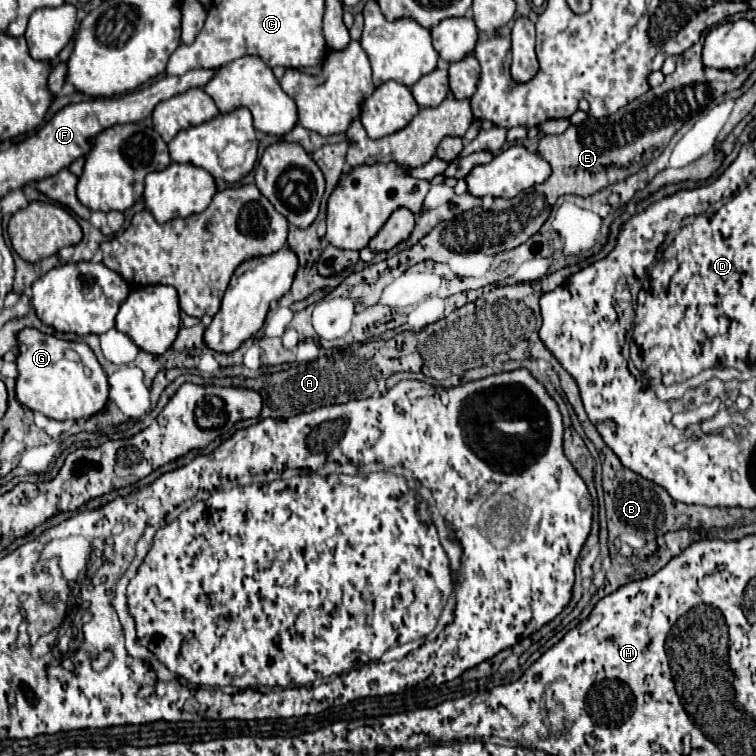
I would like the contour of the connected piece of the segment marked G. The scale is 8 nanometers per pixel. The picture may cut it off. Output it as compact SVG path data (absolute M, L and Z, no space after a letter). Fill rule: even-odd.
M25 327L17 333L17 343L19 375L15 383L15 397L21 405L55 421L91 417L103 409L109 399L107 375L85 341L67 341L39 329ZM67 353L73 353L75 359L69 359Z

